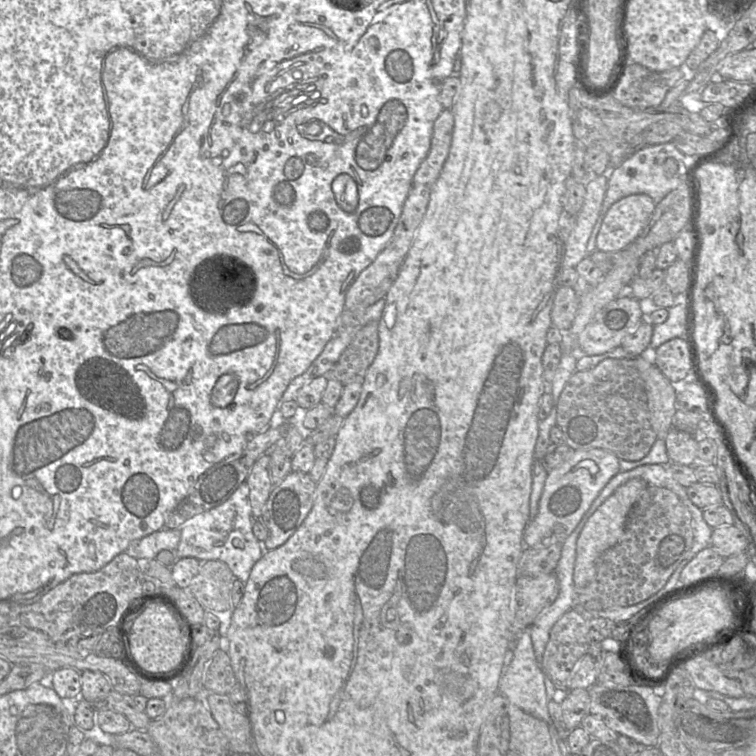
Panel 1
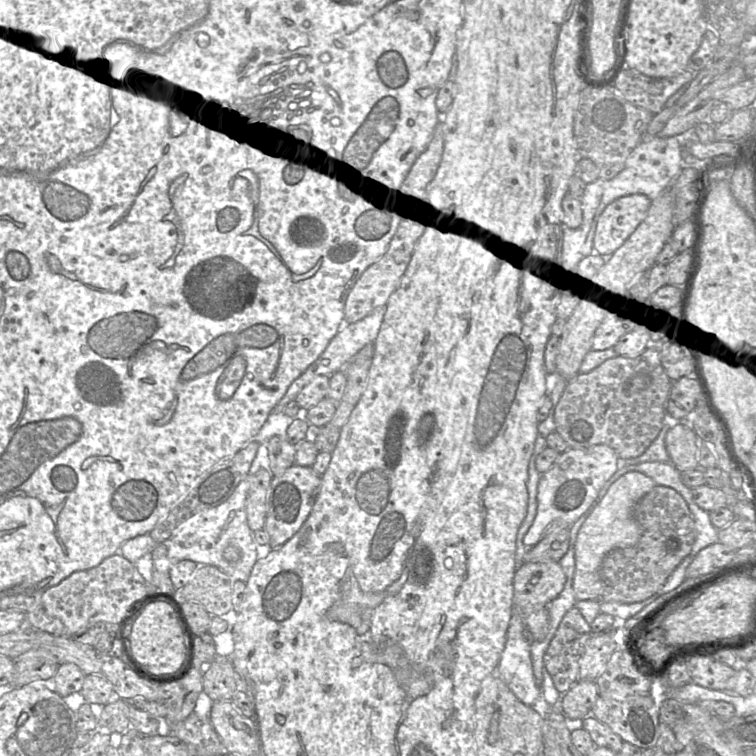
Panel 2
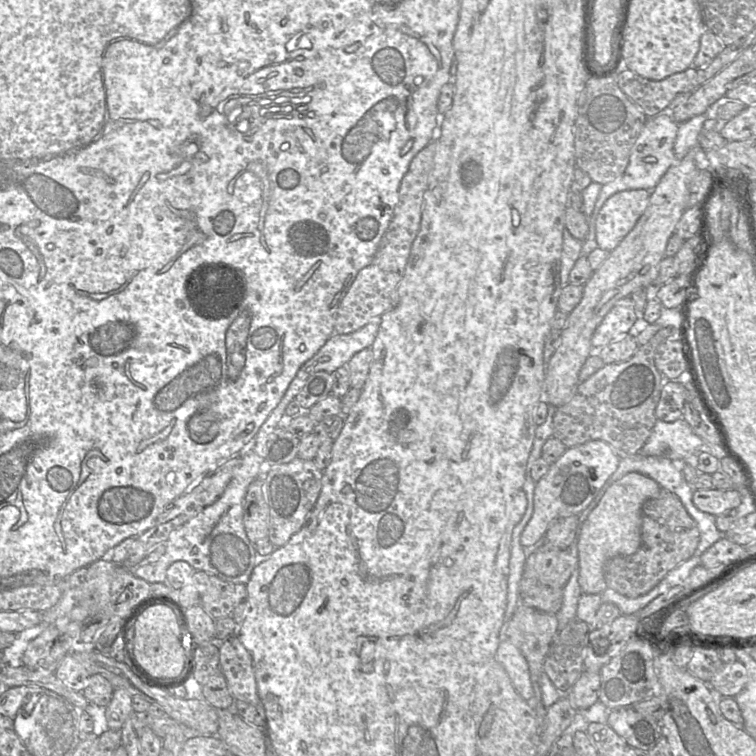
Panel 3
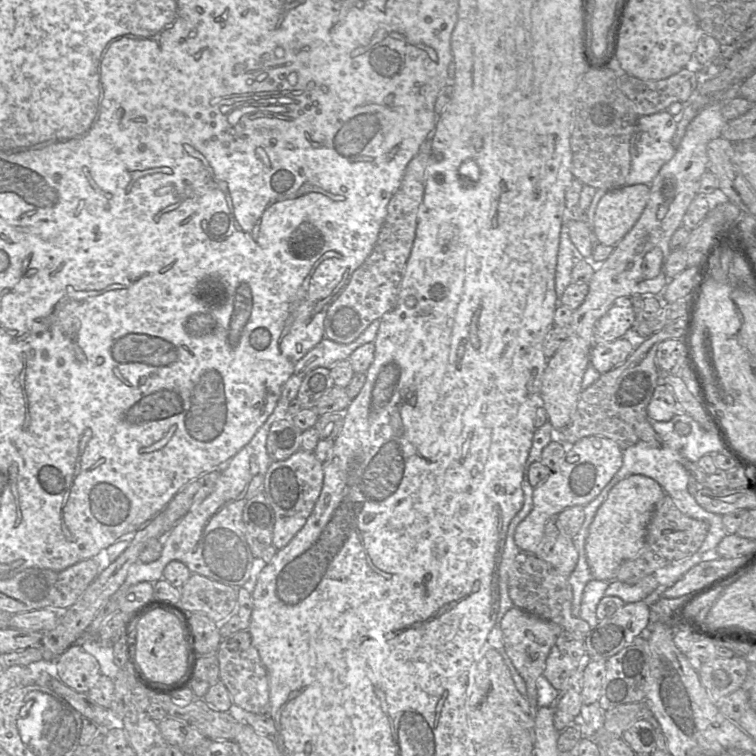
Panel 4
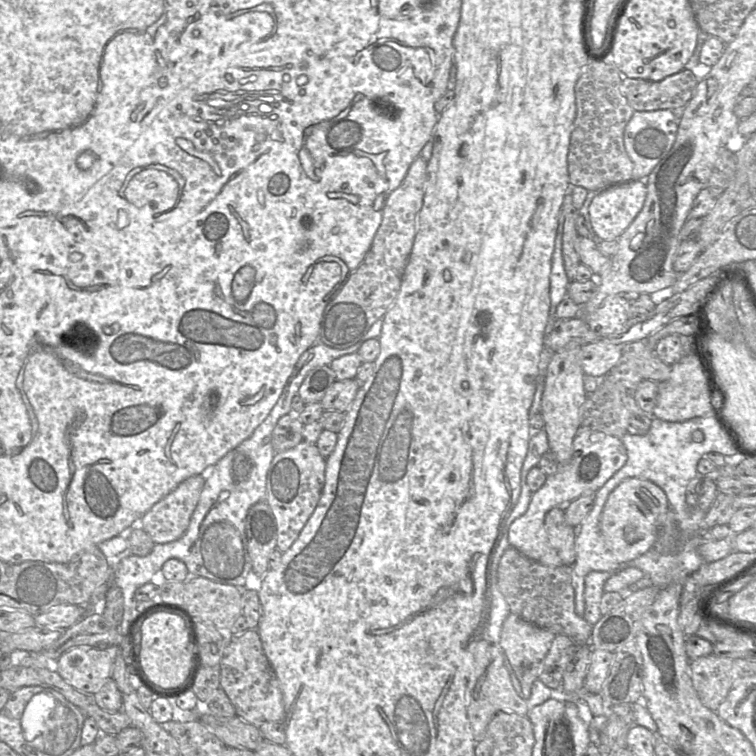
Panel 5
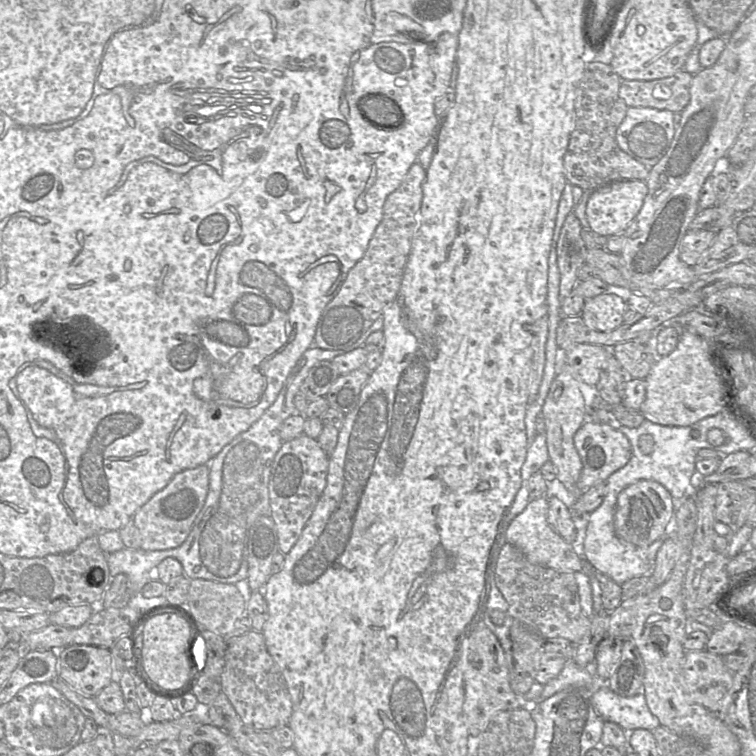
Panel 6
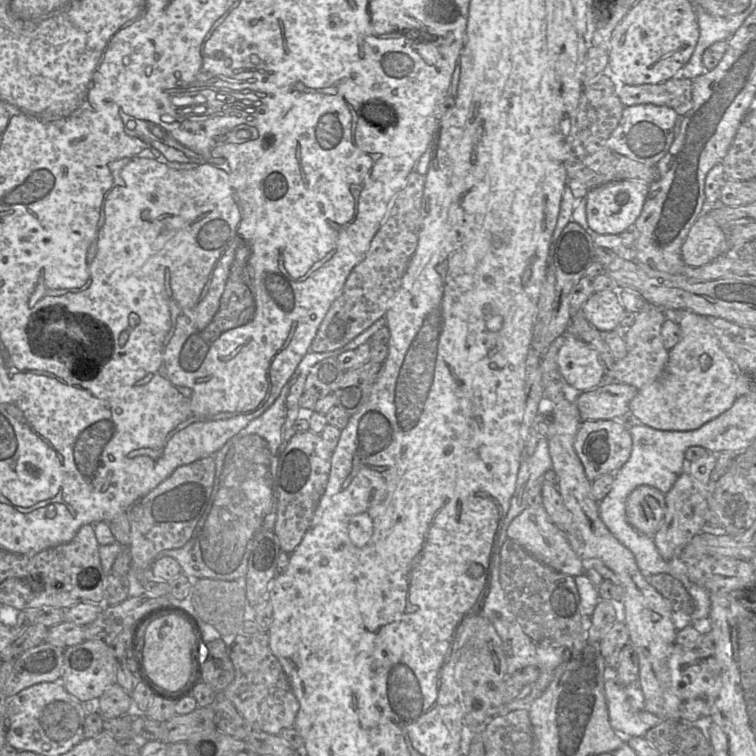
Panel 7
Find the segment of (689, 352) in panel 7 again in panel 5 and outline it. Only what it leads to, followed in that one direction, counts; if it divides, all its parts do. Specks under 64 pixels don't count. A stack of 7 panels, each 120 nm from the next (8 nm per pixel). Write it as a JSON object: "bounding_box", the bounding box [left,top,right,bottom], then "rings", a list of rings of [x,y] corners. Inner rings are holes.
{"bounding_box":[652,353,710,422],"rings":[[[690,353],[671,366],[669,378],[658,383],[658,396],[652,414],[668,422],[683,422],[695,417],[710,416],[705,377],[697,358]]]}

